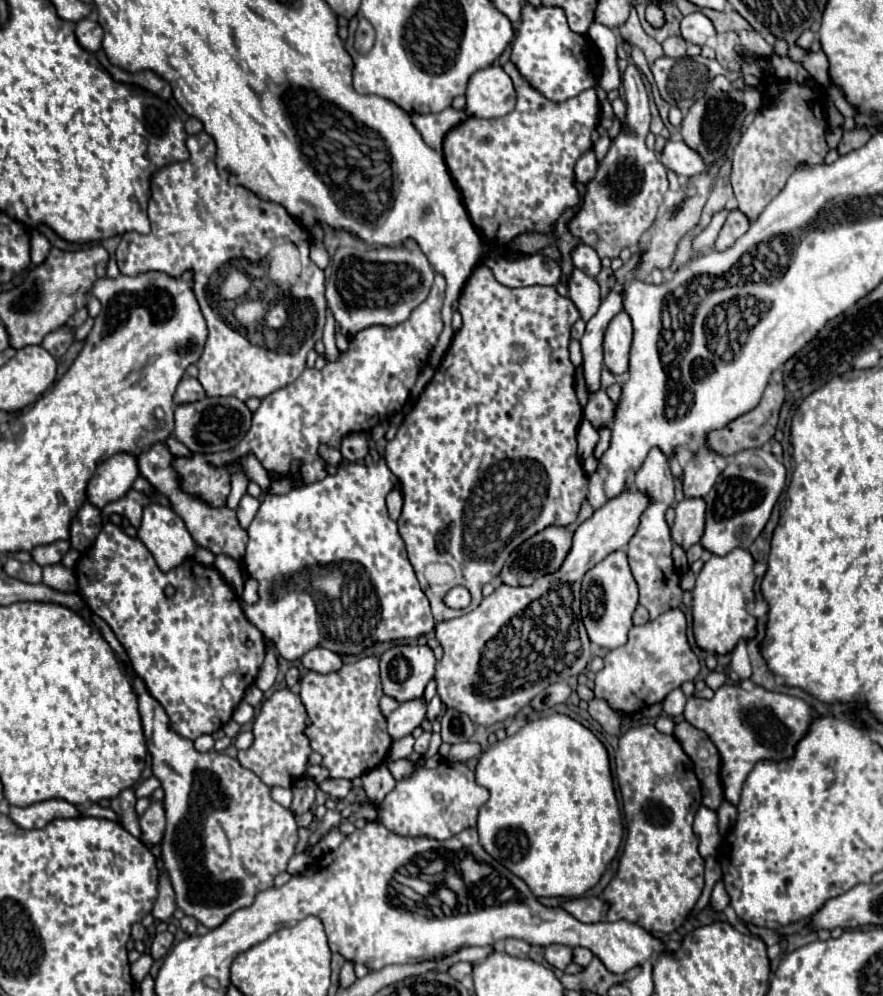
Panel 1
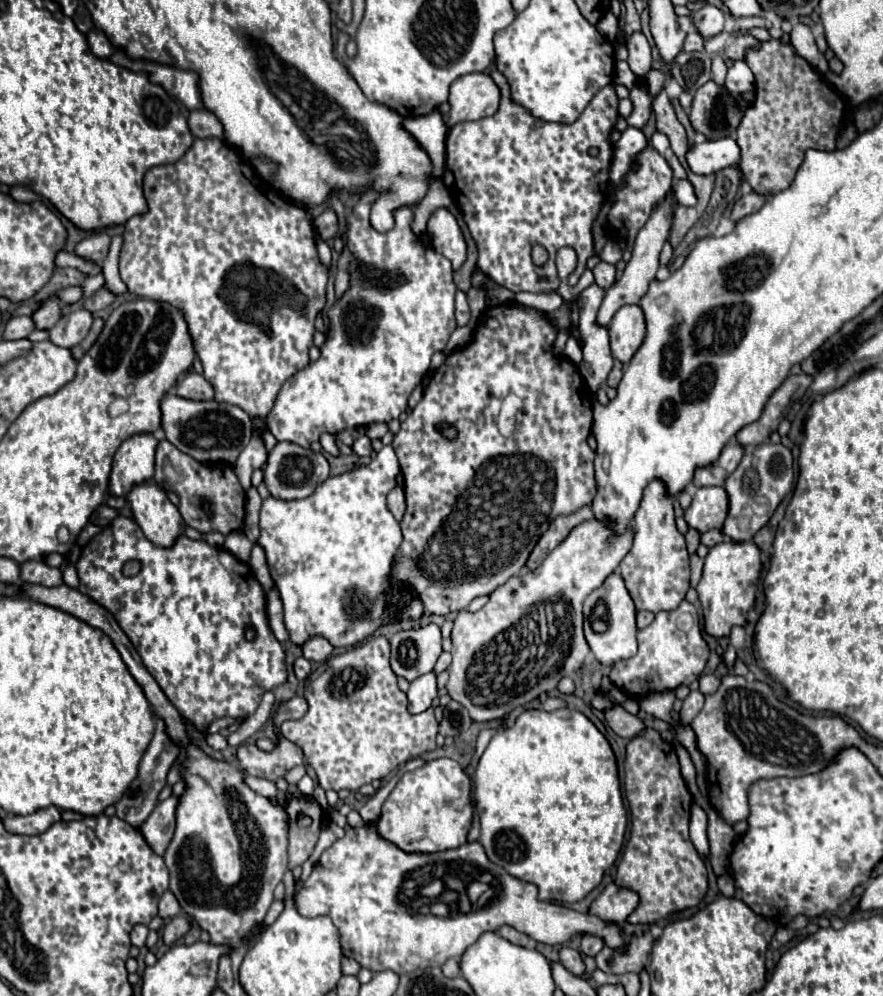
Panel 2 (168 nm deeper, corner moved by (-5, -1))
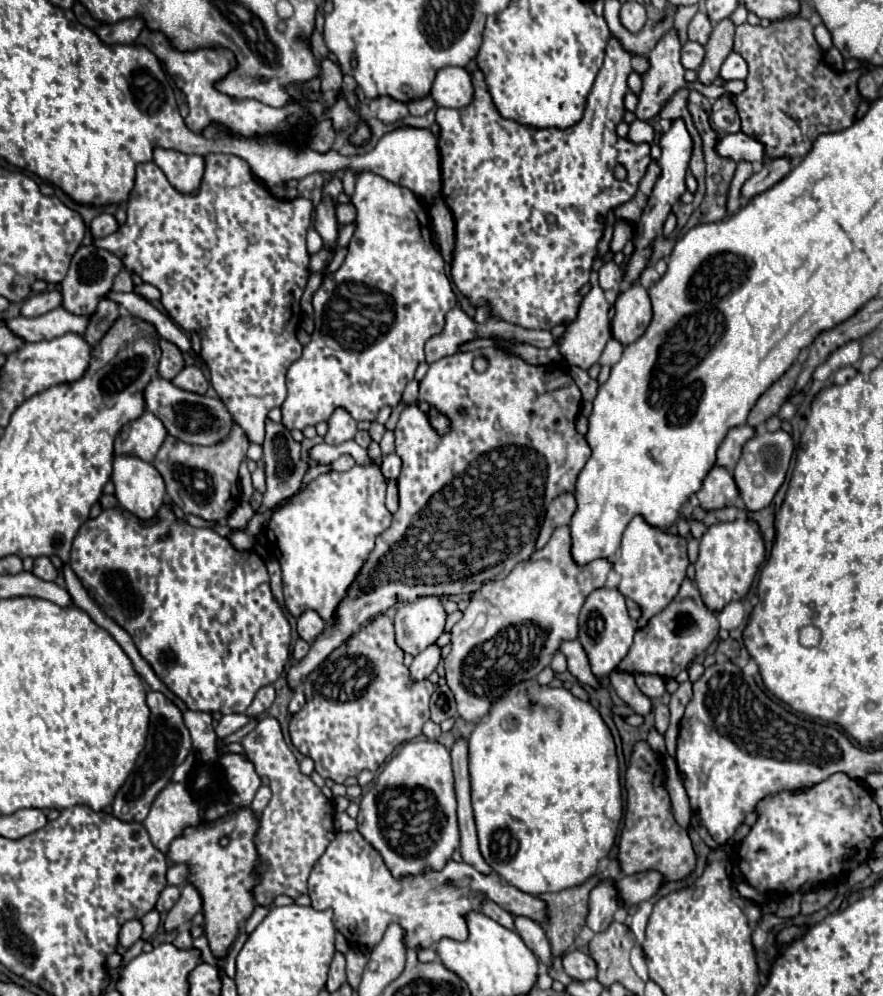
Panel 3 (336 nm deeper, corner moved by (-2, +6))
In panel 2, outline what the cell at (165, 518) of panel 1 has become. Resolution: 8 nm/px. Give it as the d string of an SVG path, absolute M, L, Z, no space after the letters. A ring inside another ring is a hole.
M153 481L137 485L127 495L127 501L135 515L135 523L153 545L163 545L167 549L167 545L175 545L185 533L185 521L179 509Z

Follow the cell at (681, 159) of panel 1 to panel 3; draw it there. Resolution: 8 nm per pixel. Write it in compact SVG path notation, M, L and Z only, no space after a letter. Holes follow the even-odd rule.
M744 132L720 136L716 150L720 156L732 158L736 162L740 162L740 160L762 162L764 160L764 146L760 146L760 142L756 142L756 138L748 138Z

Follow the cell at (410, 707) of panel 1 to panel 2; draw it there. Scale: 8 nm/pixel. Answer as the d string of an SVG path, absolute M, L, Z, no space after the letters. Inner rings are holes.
M427 673L417 677L407 691L407 699L409 699L409 709L411 715L419 715L423 711L427 711L433 703L433 699L437 697L437 683L435 683L435 675Z

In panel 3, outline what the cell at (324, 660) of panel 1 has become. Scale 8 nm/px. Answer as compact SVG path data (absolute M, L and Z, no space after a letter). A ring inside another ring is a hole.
M306 610L300 618L298 618L298 634L300 638L304 638L306 642L314 642L314 638L326 628L324 620L314 612L314 610Z

